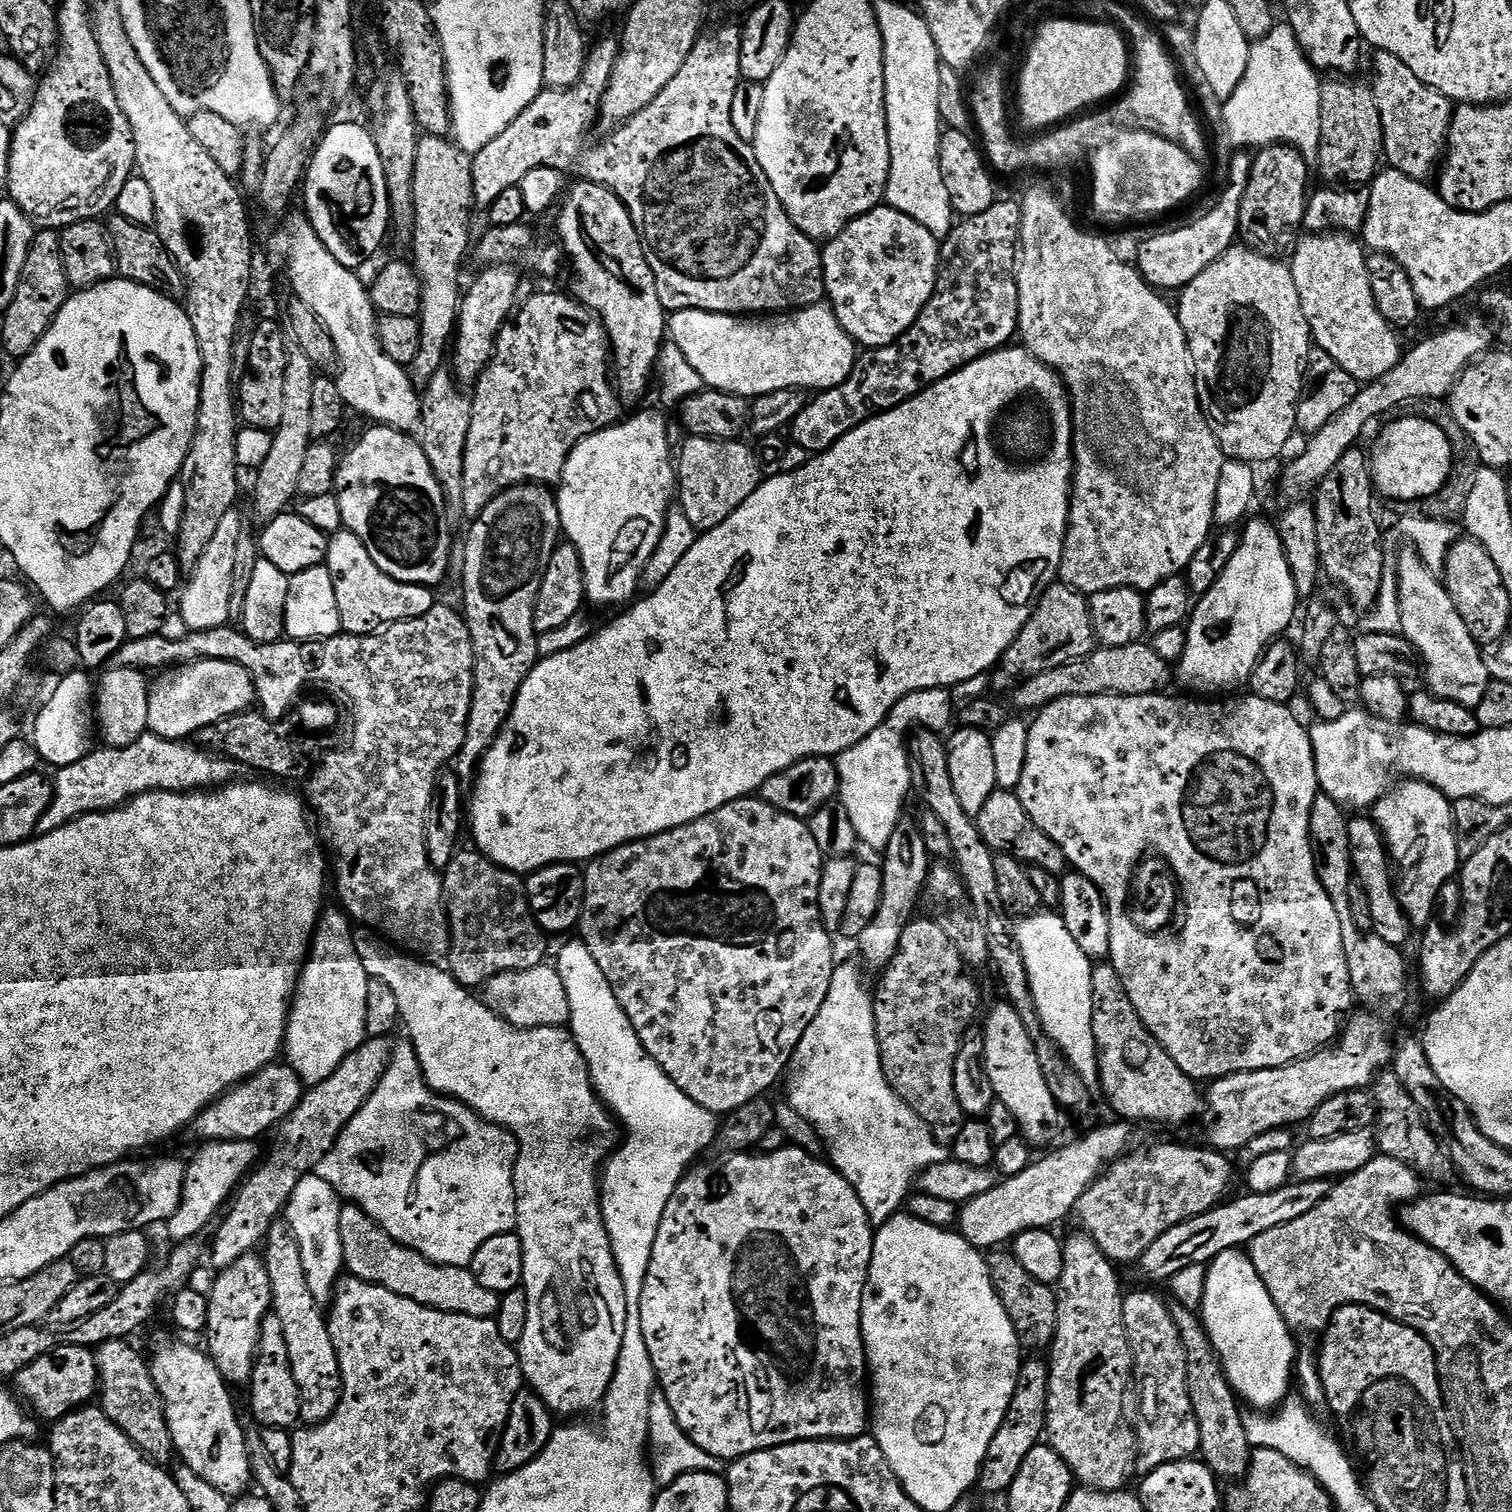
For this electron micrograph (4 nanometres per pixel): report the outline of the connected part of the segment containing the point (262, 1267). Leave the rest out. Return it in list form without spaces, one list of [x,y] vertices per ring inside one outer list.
[[[252,1254],[244,1256],[223,1269],[212,1284],[212,1292],[208,1296],[210,1318],[206,1329],[206,1351],[215,1364],[223,1365],[224,1360],[244,1360],[245,1369],[256,1367],[264,1319],[273,1307],[267,1266],[263,1259],[256,1258]]]

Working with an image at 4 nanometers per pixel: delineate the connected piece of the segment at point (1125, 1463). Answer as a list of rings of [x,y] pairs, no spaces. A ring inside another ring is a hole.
[[[1083,1230],[1063,1241],[1064,1265],[1058,1281],[1058,1322],[1056,1337],[1050,1345],[1050,1386],[1048,1387],[1048,1414],[1046,1440],[1063,1458],[1071,1470],[1075,1483],[1096,1492],[1119,1492],[1127,1489],[1128,1479],[1138,1472],[1138,1445],[1135,1435],[1126,1427],[1124,1395],[1128,1392],[1128,1379],[1134,1376],[1132,1347],[1126,1334],[1126,1322],[1122,1314],[1125,1289],[1120,1289],[1117,1265]]]

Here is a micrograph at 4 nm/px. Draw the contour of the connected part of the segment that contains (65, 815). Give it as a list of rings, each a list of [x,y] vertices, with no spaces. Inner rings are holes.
[[[148,730],[132,745],[125,748],[104,746],[101,752],[93,750],[86,758],[59,769],[54,776],[52,804],[46,814],[42,814],[37,833],[52,832],[88,812],[107,812],[109,808],[118,808],[143,792],[211,790],[245,775],[244,765],[193,744],[183,740],[163,740]]]

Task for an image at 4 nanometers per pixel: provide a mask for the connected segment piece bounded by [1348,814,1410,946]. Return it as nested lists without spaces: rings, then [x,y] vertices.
[[[1360,814],[1357,820],[1348,820],[1350,830],[1350,850],[1352,851],[1352,865],[1358,882],[1366,890],[1366,898],[1370,898],[1371,931],[1382,942],[1390,942],[1397,946],[1404,946],[1408,940],[1410,921],[1400,904],[1397,885],[1394,883],[1394,868],[1390,863],[1390,852],[1381,836],[1375,821],[1367,815]]]

